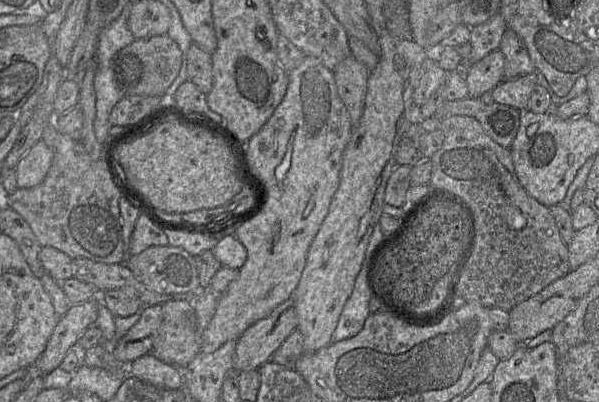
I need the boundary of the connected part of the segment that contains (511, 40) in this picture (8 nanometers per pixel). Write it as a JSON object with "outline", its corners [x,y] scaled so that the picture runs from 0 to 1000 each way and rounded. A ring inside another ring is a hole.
{"outline":[[[848,70],[841,80],[833,124],[843,142],[841,199],[861,197],[890,179],[896,184],[878,114],[856,75]]]}

